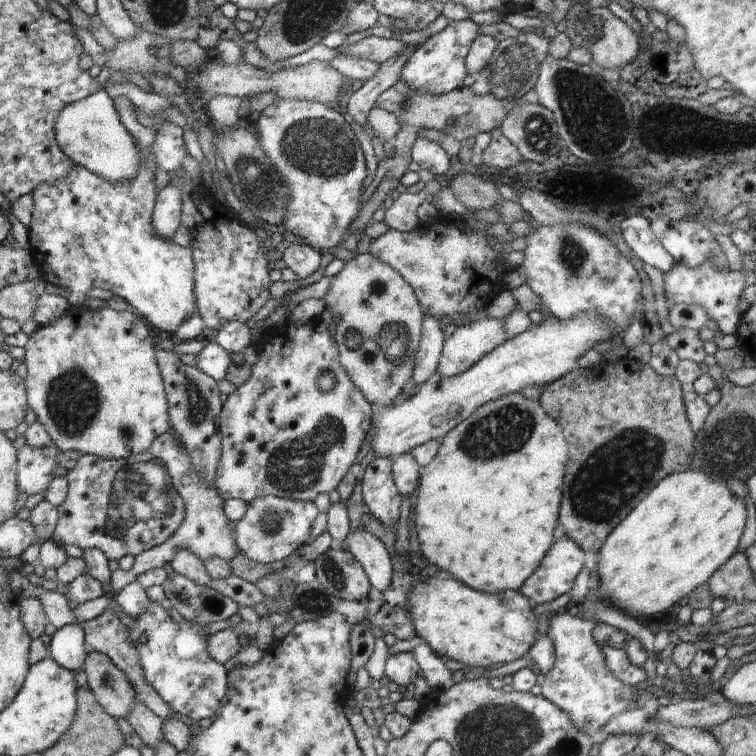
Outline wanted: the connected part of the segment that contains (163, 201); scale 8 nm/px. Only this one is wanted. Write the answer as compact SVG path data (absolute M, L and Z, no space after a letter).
M169 184L158 194L152 214L152 226L160 238L174 237L182 216L182 186Z

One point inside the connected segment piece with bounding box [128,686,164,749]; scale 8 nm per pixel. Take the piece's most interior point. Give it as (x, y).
(146, 724)

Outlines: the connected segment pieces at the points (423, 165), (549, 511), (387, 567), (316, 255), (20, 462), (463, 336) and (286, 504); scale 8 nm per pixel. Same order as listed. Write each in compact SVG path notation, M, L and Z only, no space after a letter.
M418 137L410 154L412 160L418 163L421 169L428 170L434 176L444 176L452 161L442 146L428 140L428 138Z
M511 393L500 399L480 406L463 422L460 422L446 437L440 439L436 456L419 468L418 501L416 502L416 530L420 553L424 554L434 566L444 572L450 572L456 580L484 594L500 594L500 592L519 592L524 582L539 568L546 552L554 543L554 529L558 522L562 501L562 484L564 481L564 462L568 456L568 442L564 440L560 424L552 420L536 400L528 400L520 393Z
M358 530L358 532L349 532L344 540L349 545L349 552L358 560L366 574L371 587L376 588L380 592L390 588L392 581L393 565L390 554L386 546L374 537L374 534L366 532L366 530Z
M290 244L282 253L281 259L298 279L312 276L322 266L321 254L308 245Z
M28 442L17 450L16 480L18 492L28 496L45 492L48 484L52 482L52 472L60 466L60 448L55 445L34 448Z
M487 317L457 327L444 342L438 372L447 378L463 374L500 344L510 340L504 330L504 320L506 318Z
M260 496L248 502L246 514L236 521L235 542L241 554L260 564L284 561L310 537L312 526L319 514L318 508L309 501L291 500L276 496Z

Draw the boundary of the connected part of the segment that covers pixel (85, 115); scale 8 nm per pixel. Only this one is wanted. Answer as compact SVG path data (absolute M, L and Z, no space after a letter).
M103 90L66 104L54 120L54 134L60 150L75 164L94 172L110 184L132 180L140 170L142 152L128 130L124 128L113 104L113 99Z

